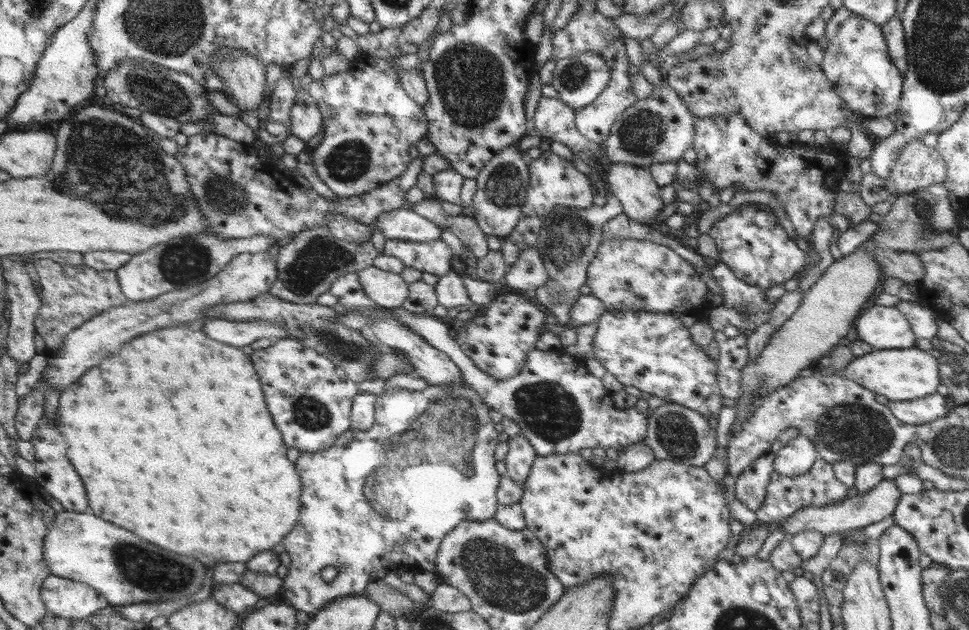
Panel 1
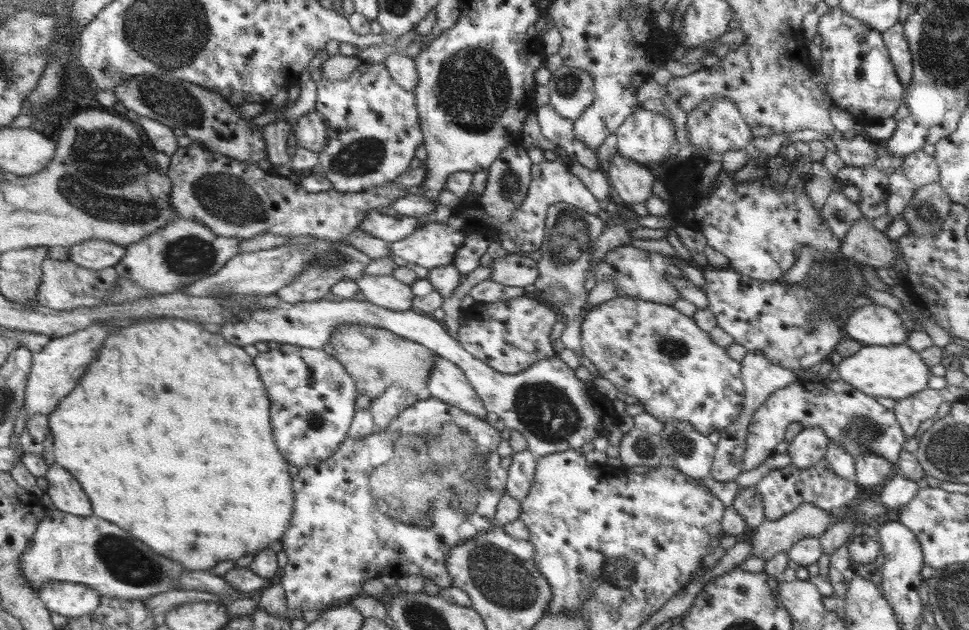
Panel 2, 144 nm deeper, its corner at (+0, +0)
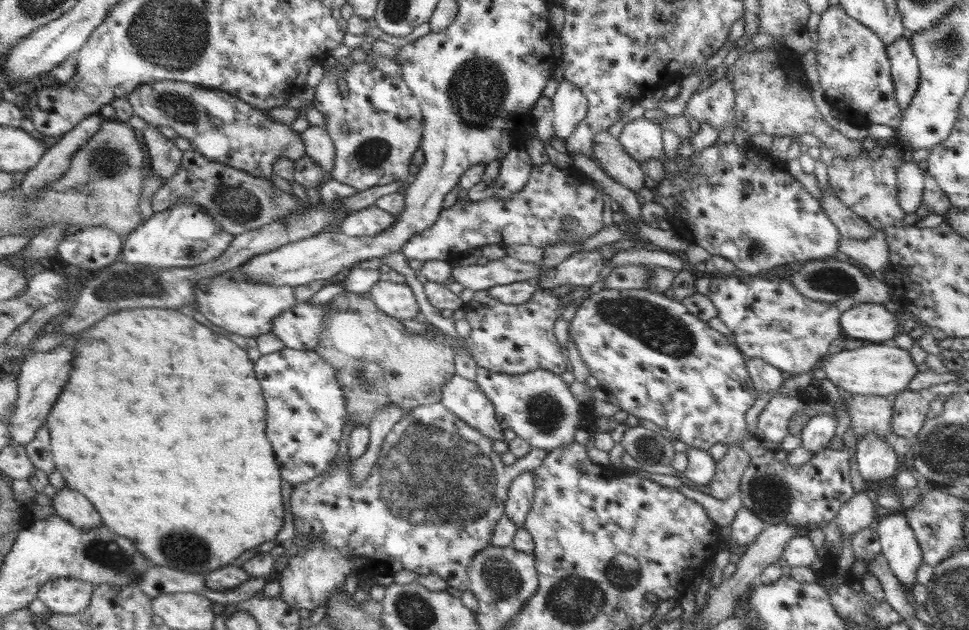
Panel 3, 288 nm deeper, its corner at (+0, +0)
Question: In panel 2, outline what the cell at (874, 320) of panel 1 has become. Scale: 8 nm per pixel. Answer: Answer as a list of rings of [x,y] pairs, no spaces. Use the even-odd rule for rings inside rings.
[[[879,304],[853,310],[845,322],[845,334],[863,346],[901,346],[909,338],[901,316]]]

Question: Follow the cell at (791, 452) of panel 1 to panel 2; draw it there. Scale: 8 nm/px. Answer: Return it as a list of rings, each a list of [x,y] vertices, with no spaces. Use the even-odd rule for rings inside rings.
[[[809,428],[801,430],[787,446],[787,456],[789,456],[789,466],[795,466],[797,470],[807,470],[815,466],[827,450],[829,440],[821,430]]]

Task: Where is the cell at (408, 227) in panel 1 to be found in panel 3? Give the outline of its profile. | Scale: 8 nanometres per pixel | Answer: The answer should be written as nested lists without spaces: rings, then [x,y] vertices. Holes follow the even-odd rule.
[[[377,204],[359,212],[353,212],[345,224],[343,224],[343,234],[349,234],[353,238],[369,238],[369,236],[379,236],[391,230],[399,222],[399,216],[379,208]]]

